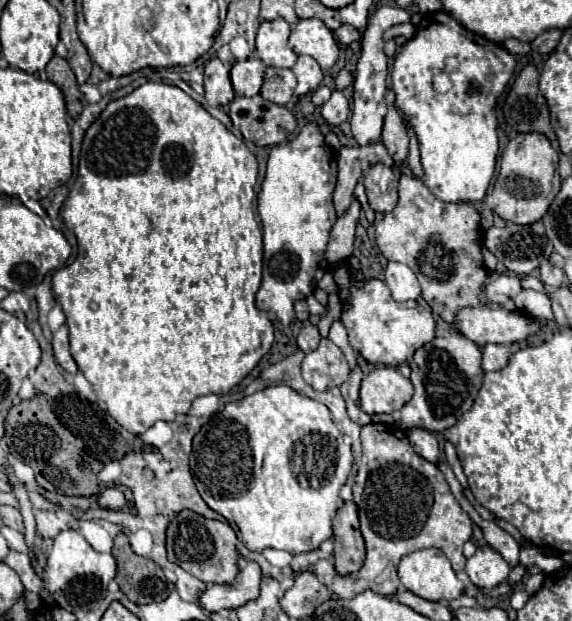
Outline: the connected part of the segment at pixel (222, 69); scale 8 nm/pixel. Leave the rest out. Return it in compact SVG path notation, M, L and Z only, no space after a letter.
M212 59L204 71L204 89L210 107L226 107L234 99L230 65L224 65L220 59Z

